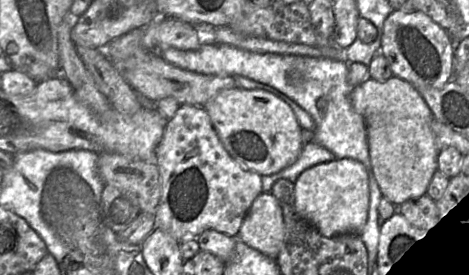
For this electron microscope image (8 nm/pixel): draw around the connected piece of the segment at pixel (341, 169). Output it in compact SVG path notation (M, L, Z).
M335 158L304 170L294 182L294 205L297 214L325 237L360 234L369 205L368 173L352 158Z

